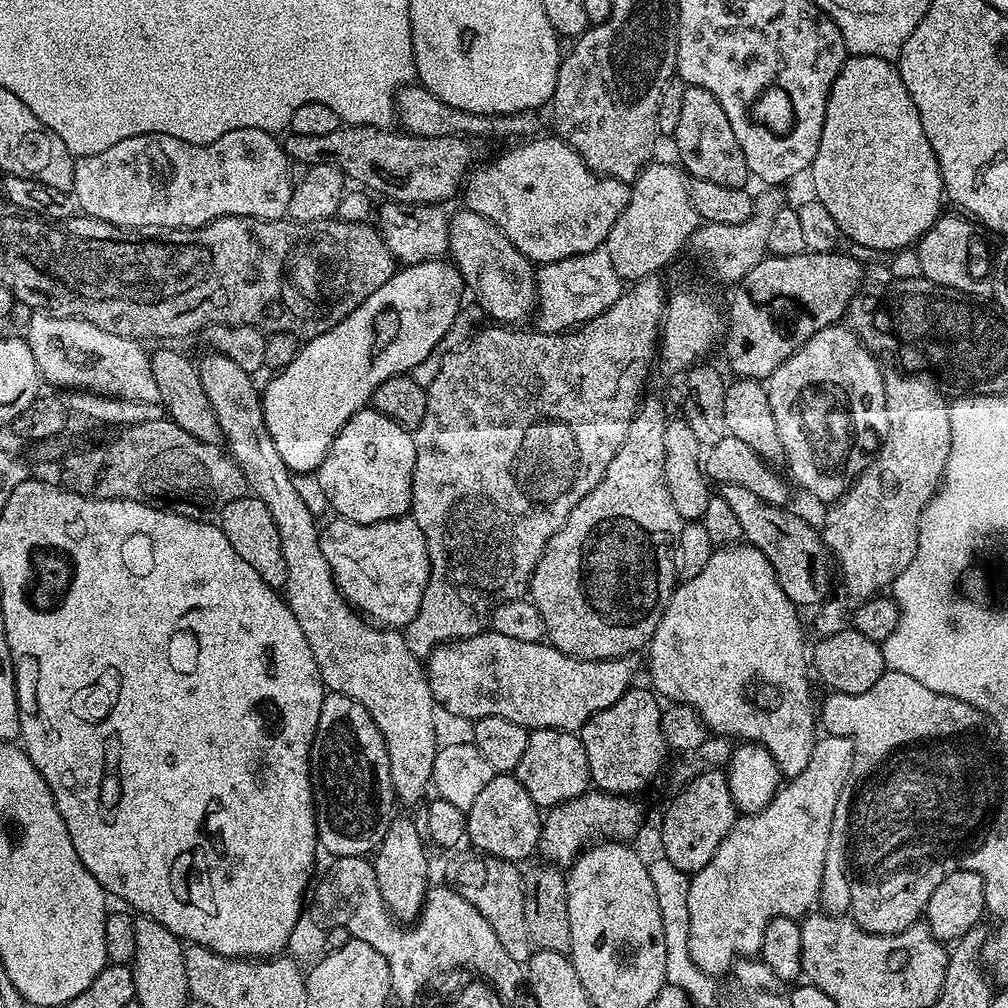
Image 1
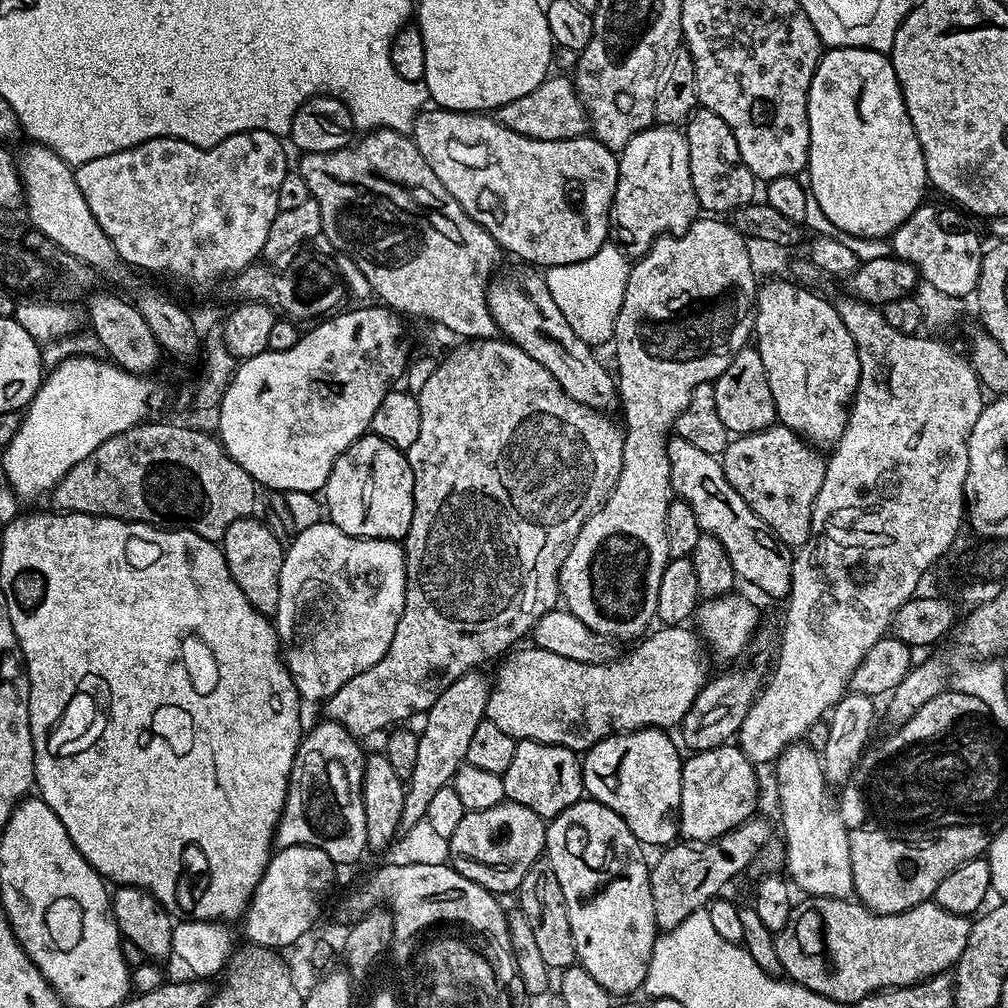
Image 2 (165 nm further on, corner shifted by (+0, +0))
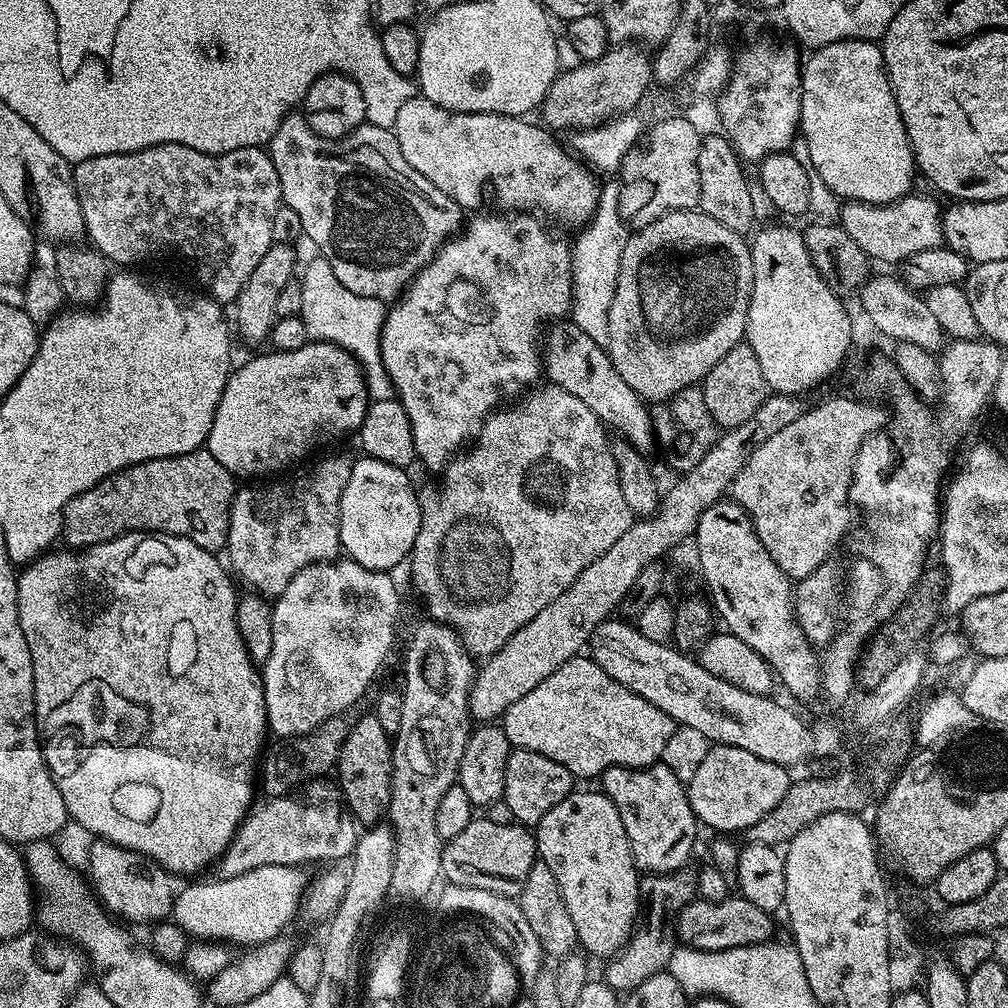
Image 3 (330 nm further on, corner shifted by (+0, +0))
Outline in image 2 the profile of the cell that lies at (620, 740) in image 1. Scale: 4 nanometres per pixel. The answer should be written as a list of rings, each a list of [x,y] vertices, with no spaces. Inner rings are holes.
[[[639,728],[634,732],[613,732],[611,736],[602,738],[602,742],[598,742],[594,747],[589,748],[582,756],[582,767],[584,769],[584,790],[591,799],[597,800],[602,806],[606,806],[610,810],[614,810],[614,814],[618,814],[622,818],[622,822],[626,822],[626,826],[630,826],[630,830],[634,834],[634,838],[640,841],[641,845],[660,844],[659,846],[668,846],[677,839],[678,836],[678,813],[680,811],[680,799],[682,798],[682,755],[676,749],[677,741],[672,741],[667,731],[663,728]]]

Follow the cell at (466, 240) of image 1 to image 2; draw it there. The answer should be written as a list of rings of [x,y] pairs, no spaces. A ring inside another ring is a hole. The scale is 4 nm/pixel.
[[[521,267],[521,272],[513,276],[497,275],[488,285],[488,309],[497,329],[511,343],[517,344],[523,352],[530,354],[556,379],[556,387],[561,393],[582,406],[590,406],[596,412],[612,414],[620,407],[618,381],[611,371],[600,365],[593,345],[582,342],[578,334],[566,322],[562,310],[554,302],[554,294],[546,286],[543,275],[535,267]]]

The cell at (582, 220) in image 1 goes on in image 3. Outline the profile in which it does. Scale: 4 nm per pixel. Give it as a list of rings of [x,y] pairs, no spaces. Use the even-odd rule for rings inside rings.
[[[417,94],[399,108],[394,131],[406,162],[410,162],[410,166],[414,166],[422,178],[430,178],[430,182],[434,182],[442,194],[452,197],[461,209],[479,206],[480,191],[489,180],[496,191],[497,202],[504,207],[501,209],[539,210],[545,217],[553,216],[560,224],[587,224],[596,212],[602,187],[601,181],[596,181],[597,173],[571,151],[563,152],[548,137],[550,132],[547,127],[539,123],[531,124],[530,121],[528,118],[493,112],[451,112]]]

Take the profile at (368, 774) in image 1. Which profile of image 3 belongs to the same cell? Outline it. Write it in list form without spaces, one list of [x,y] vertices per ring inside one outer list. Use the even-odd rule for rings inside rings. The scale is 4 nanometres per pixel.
[[[317,778],[300,785],[295,792],[289,792],[286,796],[273,796],[267,799],[264,805],[253,807],[245,816],[237,828],[230,846],[225,850],[220,859],[215,861],[215,879],[226,880],[238,877],[240,874],[249,874],[260,866],[274,866],[275,864],[287,864],[307,866],[314,860],[328,860],[324,862],[344,862],[351,857],[358,839],[358,825],[352,818],[340,789],[331,779]]]

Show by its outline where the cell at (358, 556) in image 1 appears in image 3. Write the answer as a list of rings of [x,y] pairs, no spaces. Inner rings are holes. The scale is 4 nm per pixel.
[[[337,558],[298,570],[286,590],[275,597],[272,604],[274,646],[270,646],[270,658],[262,665],[266,718],[273,737],[309,736],[330,718],[344,716],[347,708],[354,707],[363,698],[380,667],[387,662],[396,640],[400,596],[392,578],[387,572],[366,570],[366,566],[358,562]]]

